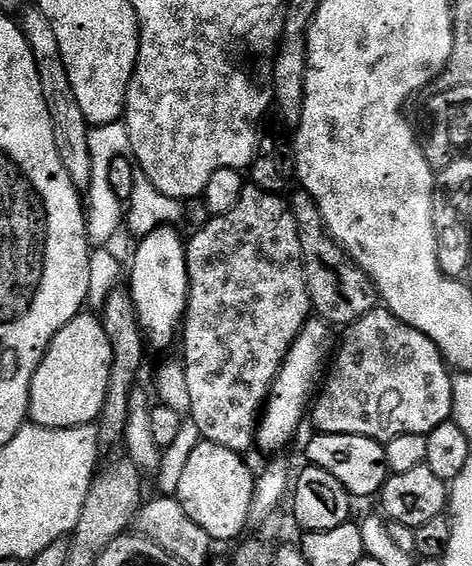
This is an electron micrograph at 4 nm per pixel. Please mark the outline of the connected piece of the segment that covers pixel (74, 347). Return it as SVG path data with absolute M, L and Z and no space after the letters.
M81 311L58 331L58 335L54 335L42 363L38 363L38 371L34 371L28 400L31 424L47 429L69 429L99 422L110 381L111 362L110 341L103 320L99 316L91 317L88 311Z

